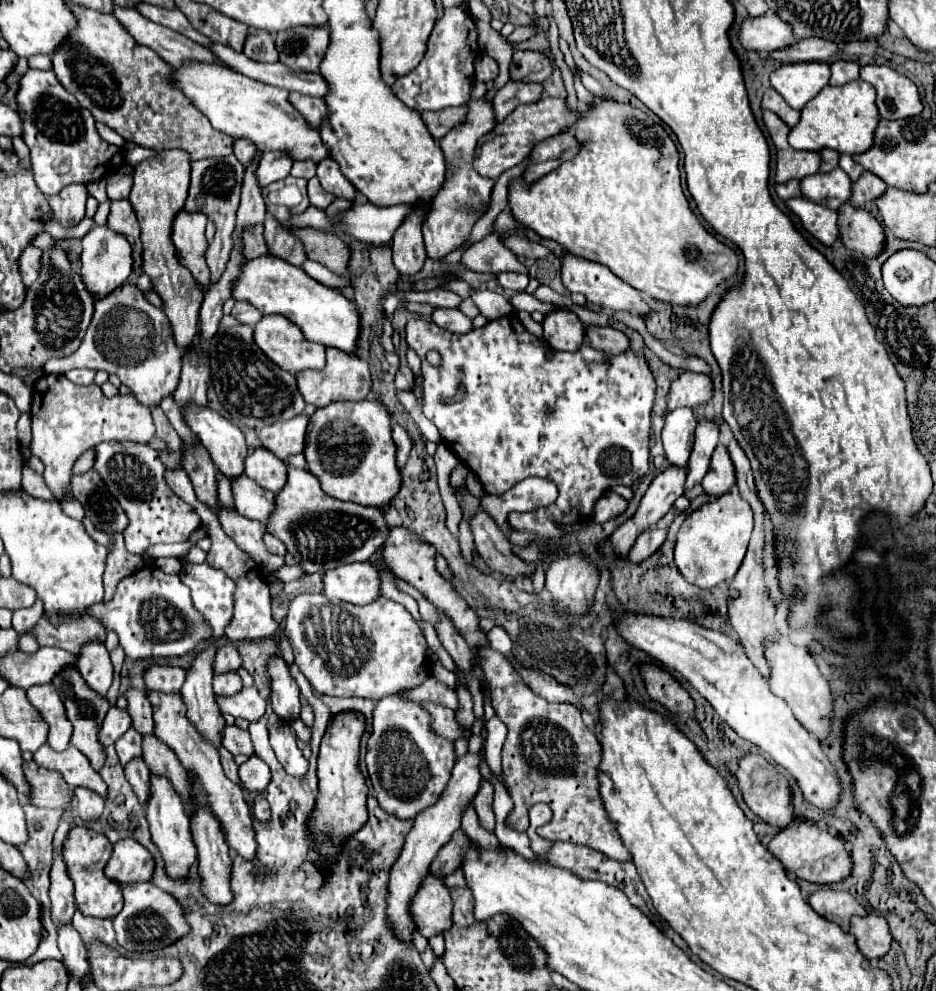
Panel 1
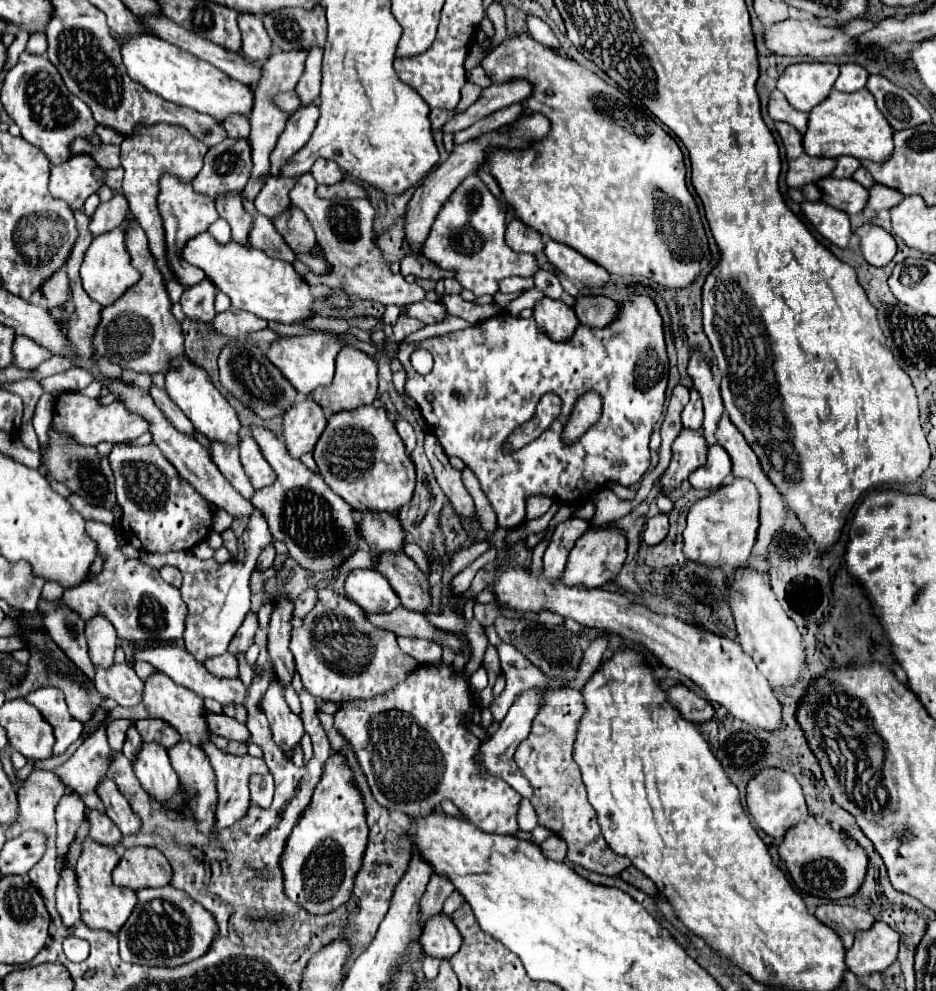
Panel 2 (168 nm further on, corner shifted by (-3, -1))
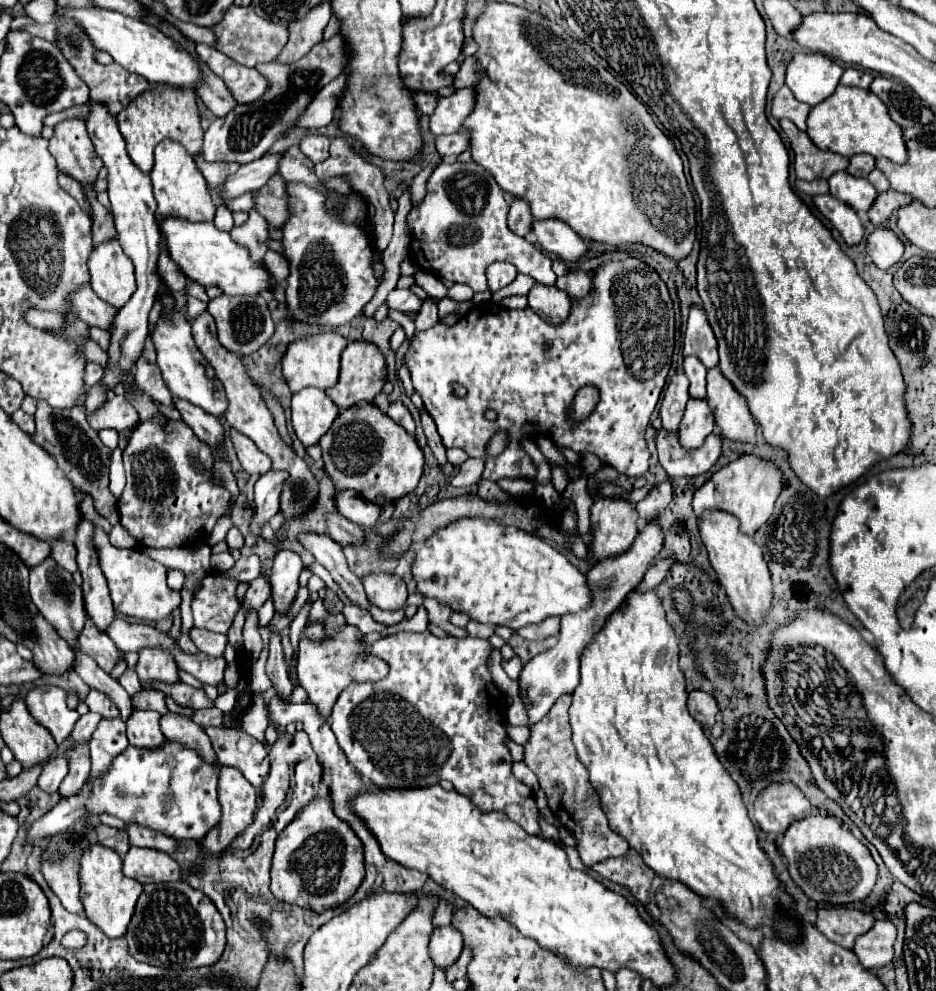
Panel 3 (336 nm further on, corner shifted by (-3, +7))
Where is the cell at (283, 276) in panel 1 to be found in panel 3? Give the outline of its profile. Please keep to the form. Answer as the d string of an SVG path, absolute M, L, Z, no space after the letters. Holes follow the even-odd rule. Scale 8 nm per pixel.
M166 218L160 226L166 236L168 252L182 272L202 286L218 286L228 296L262 296L272 290L272 276L264 262L254 262L246 246L230 240L228 232L218 230L212 222L190 222L184 218Z

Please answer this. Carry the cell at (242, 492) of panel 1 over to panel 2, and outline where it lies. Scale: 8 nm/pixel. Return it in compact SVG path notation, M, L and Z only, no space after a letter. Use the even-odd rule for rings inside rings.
M212 440L210 442L210 458L218 466L218 470L222 472L222 476L244 498L250 500L254 496L254 488L250 486L250 480L246 478L246 472L242 470L242 464L240 464L240 458L238 458L238 446L226 446L222 442Z

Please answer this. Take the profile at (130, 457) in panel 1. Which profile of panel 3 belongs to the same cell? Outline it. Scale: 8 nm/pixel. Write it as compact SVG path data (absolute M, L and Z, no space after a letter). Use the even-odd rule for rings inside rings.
M156 420L140 422L122 458L126 488L118 498L120 524L142 546L172 548L208 540L216 520L230 508L230 492L214 486L206 474L192 468L194 458L204 466L212 466L212 456L208 446L204 446L184 422L170 420L166 428L160 428Z

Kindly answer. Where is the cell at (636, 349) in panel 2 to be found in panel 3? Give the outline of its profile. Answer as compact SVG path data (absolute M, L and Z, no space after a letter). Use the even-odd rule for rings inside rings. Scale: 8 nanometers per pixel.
M628 258L628 260L610 260L606 266L598 268L596 272L592 272L594 276L594 292L588 296L588 298L582 298L582 300L572 300L572 312L568 316L566 322L562 322L560 326L552 326L548 322L544 322L532 308L524 308L524 310L508 310L500 304L494 304L494 302L484 302L484 304L476 304L474 308L470 308L458 322L456 326L444 326L444 324L434 324L430 330L424 330L424 332L418 332L414 334L412 342L410 342L410 348L406 352L406 366L410 370L410 376L412 376L412 384L416 388L416 392L422 396L424 400L424 408L430 412L430 416L434 418L436 422L436 428L438 428L438 434L442 436L442 442L446 448L460 448L464 450L468 456L486 456L486 444L488 440L494 436L494 432L498 430L506 430L510 434L510 444L508 448L498 456L498 458L488 458L486 460L486 468L482 472L482 480L492 480L492 482L498 482L500 478L526 478L526 480L534 480L536 478L536 464L532 462L532 458L522 450L520 446L520 438L522 436L530 436L530 438L536 438L536 436L548 436L552 442L560 444L560 446L566 446L566 448L572 448L574 452L592 452L596 454L602 462L608 460L610 466L614 466L620 474L626 474L626 476L632 476L632 478L638 478L638 476L644 476L644 472L648 470L648 460L650 460L650 452L648 452L648 446L646 446L646 440L644 440L644 434L646 434L646 428L650 424L650 416L660 400L660 392L666 384L666 376L668 376L668 370L670 370L670 362L672 362L672 350L674 350L674 308L672 308L672 300L670 300L670 294L666 290L666 284L660 280L660 276L648 268L644 262L636 260L636 258ZM546 344L552 344L550 350L546 350ZM452 382L460 382L464 384L468 390L468 394L464 398L456 398L454 392L452 392ZM586 384L594 384L598 386L600 390L600 402L596 406L596 410L590 414L588 420L580 422L580 424L572 424L566 420L566 410L568 406L572 404L572 398L574 398L574 392ZM486 408L492 408L498 412L498 418L494 422L486 422L484 420L484 410Z

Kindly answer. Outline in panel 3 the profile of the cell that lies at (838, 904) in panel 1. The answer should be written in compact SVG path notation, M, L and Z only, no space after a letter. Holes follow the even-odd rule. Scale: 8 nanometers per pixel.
M834 906L834 908L820 908L814 926L834 944L842 948L852 948L856 936L868 932L874 924L872 914L856 908Z

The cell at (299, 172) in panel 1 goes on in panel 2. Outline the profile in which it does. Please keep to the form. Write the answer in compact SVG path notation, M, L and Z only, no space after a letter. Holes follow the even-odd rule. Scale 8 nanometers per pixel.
M282 92L282 94L276 94L274 96L274 102L278 104L280 110L284 112L294 112L298 106L300 106L300 98L296 96L296 92Z

